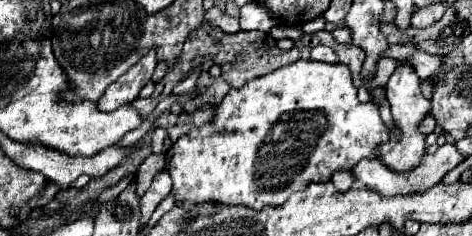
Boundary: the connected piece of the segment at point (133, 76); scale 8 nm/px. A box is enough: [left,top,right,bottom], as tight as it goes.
[97,51,157,113]

